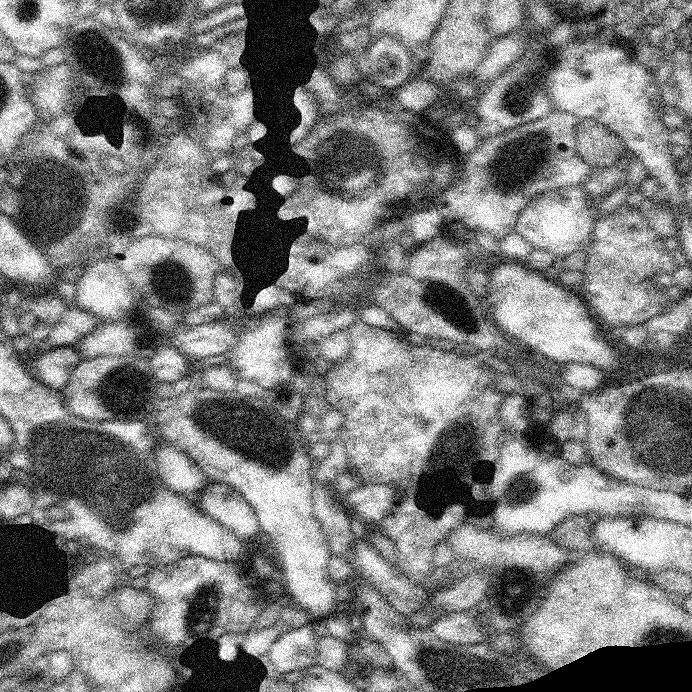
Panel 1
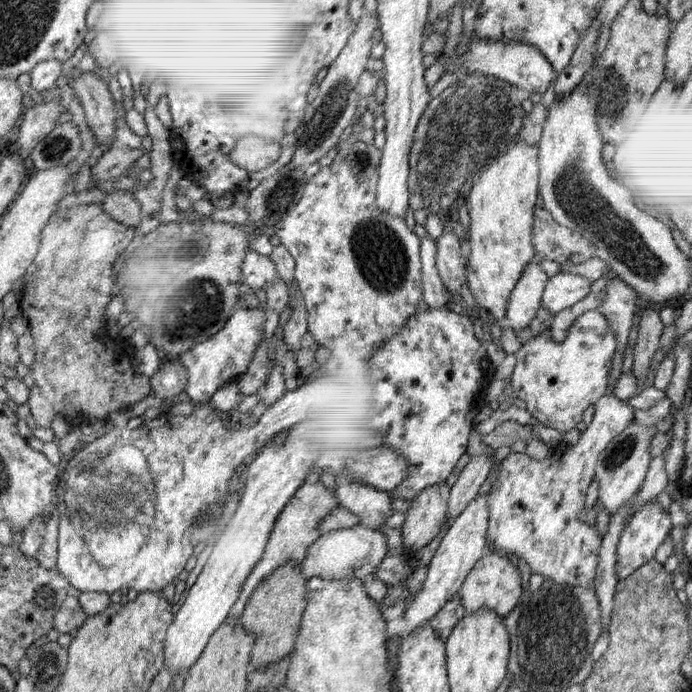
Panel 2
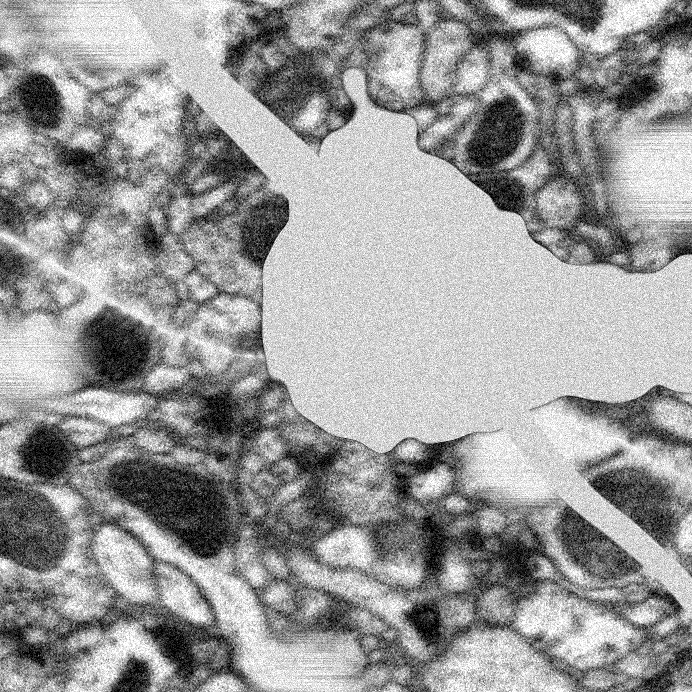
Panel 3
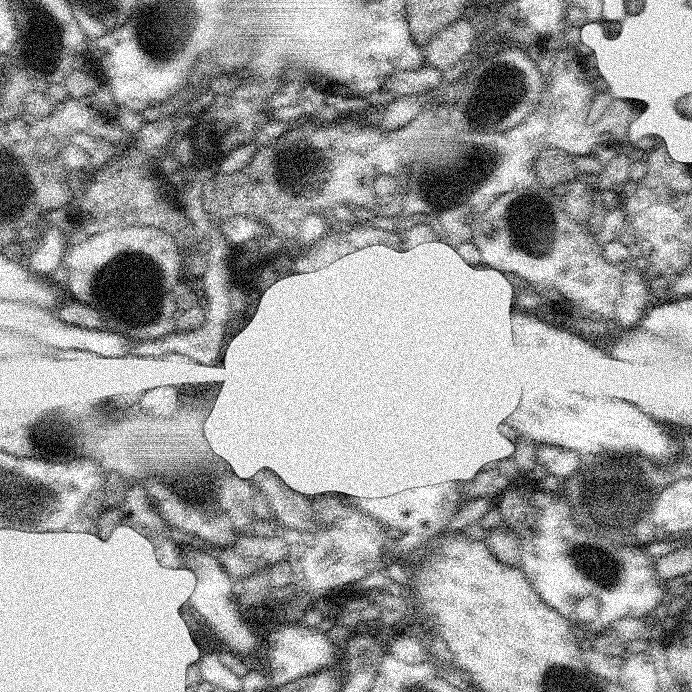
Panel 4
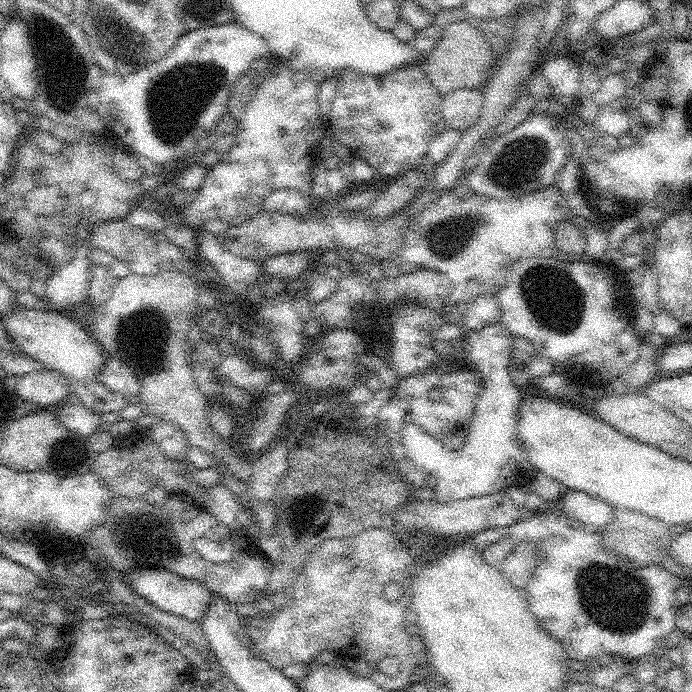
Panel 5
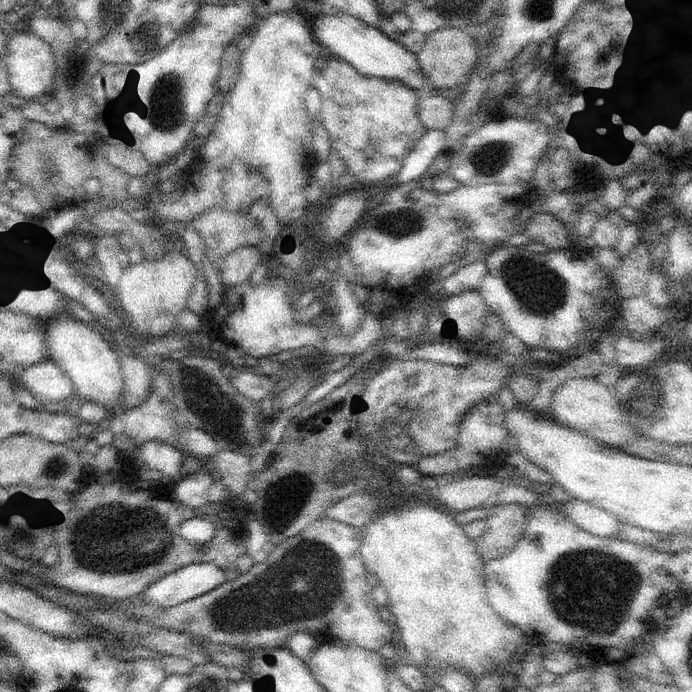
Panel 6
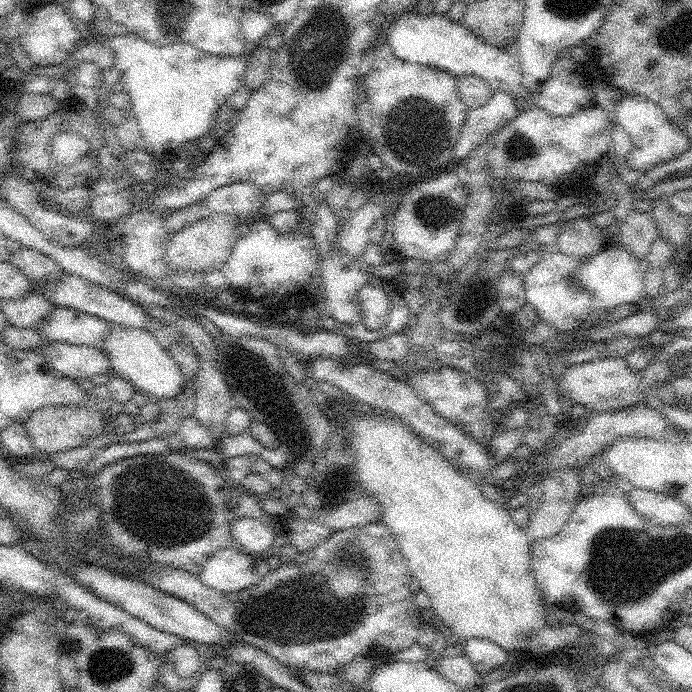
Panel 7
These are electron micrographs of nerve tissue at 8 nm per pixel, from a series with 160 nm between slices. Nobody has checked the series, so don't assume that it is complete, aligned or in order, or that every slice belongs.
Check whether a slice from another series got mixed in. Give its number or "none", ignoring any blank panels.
2

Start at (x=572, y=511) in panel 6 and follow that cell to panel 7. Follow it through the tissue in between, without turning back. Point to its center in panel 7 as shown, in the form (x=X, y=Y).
(x=663, y=510)

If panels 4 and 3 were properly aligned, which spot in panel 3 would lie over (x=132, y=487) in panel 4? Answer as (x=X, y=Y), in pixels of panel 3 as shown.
(x=123, y=517)

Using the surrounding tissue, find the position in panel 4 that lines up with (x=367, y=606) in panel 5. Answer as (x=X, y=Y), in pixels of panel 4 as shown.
(x=357, y=570)

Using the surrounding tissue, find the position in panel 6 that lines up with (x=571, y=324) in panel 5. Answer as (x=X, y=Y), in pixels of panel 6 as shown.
(x=553, y=311)

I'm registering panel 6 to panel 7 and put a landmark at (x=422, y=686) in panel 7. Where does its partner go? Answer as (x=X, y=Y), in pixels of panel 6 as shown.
(x=376, y=684)

